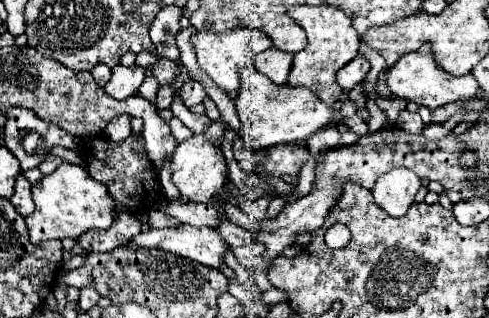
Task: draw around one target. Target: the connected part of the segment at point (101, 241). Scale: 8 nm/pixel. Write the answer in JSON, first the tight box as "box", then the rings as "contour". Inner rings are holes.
{"box":[77,213,143,253],"contour":[[[121,213],[115,217],[113,225],[109,229],[93,229],[87,231],[77,239],[77,243],[85,249],[85,253],[91,251],[113,251],[125,243],[129,243],[137,233],[143,231],[143,223],[131,215],[131,213]]]}

